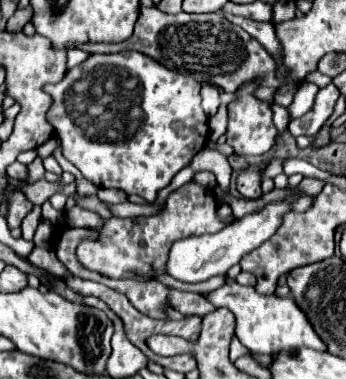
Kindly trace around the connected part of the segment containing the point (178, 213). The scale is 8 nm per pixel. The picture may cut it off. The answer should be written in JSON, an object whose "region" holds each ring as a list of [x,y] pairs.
{"region":[[[190,180],[188,184],[180,186],[178,190],[170,192],[166,204],[162,210],[154,216],[138,216],[138,218],[108,218],[100,228],[88,228],[96,230],[96,240],[84,240],[76,248],[78,260],[100,274],[112,276],[112,278],[134,278],[134,274],[140,276],[156,276],[164,274],[164,264],[168,260],[168,248],[182,238],[218,232],[226,224],[230,224],[232,218],[220,220],[216,218],[216,198],[214,192],[206,190],[202,184]]]}

